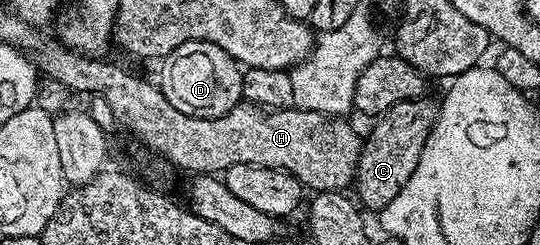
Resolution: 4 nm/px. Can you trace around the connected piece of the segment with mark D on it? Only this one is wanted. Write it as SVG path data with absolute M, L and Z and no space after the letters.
M185 42L167 55L161 67L163 69L157 77L159 89L172 106L181 110L181 114L217 118L240 103L244 69L229 54L225 54L221 46L213 46L213 42Z

